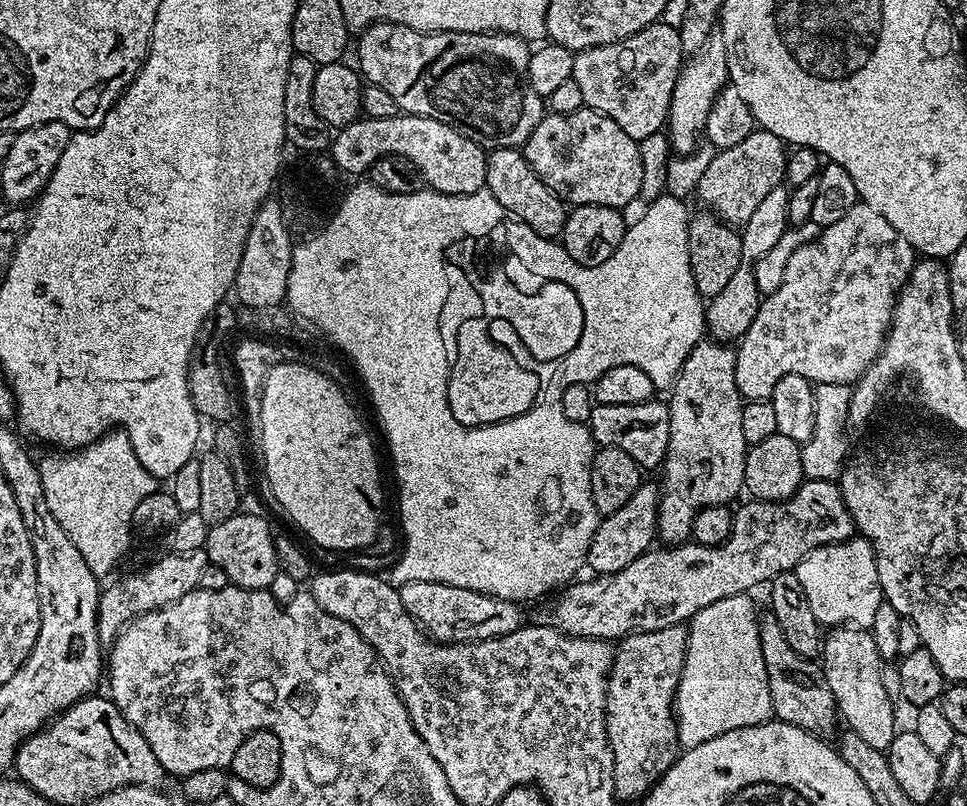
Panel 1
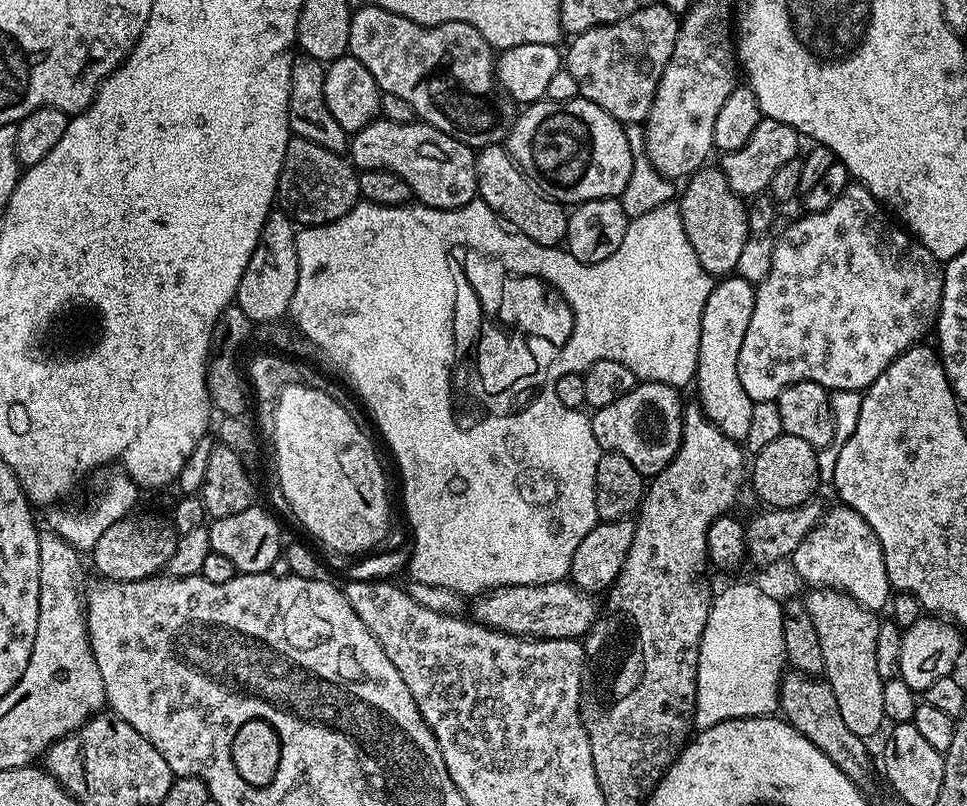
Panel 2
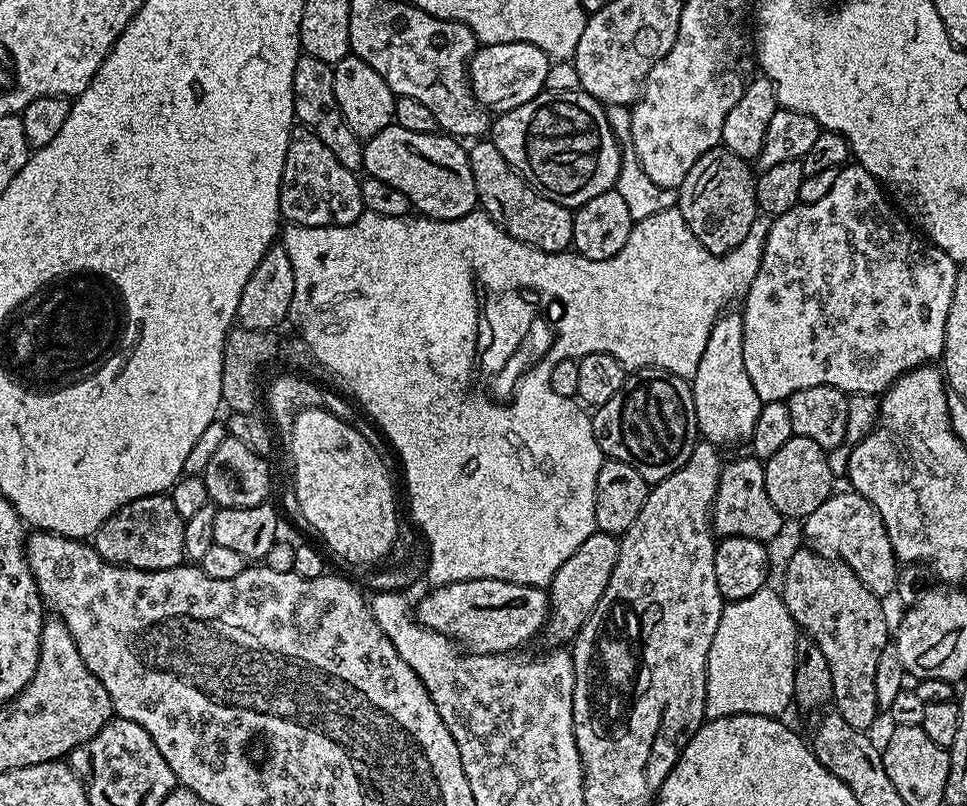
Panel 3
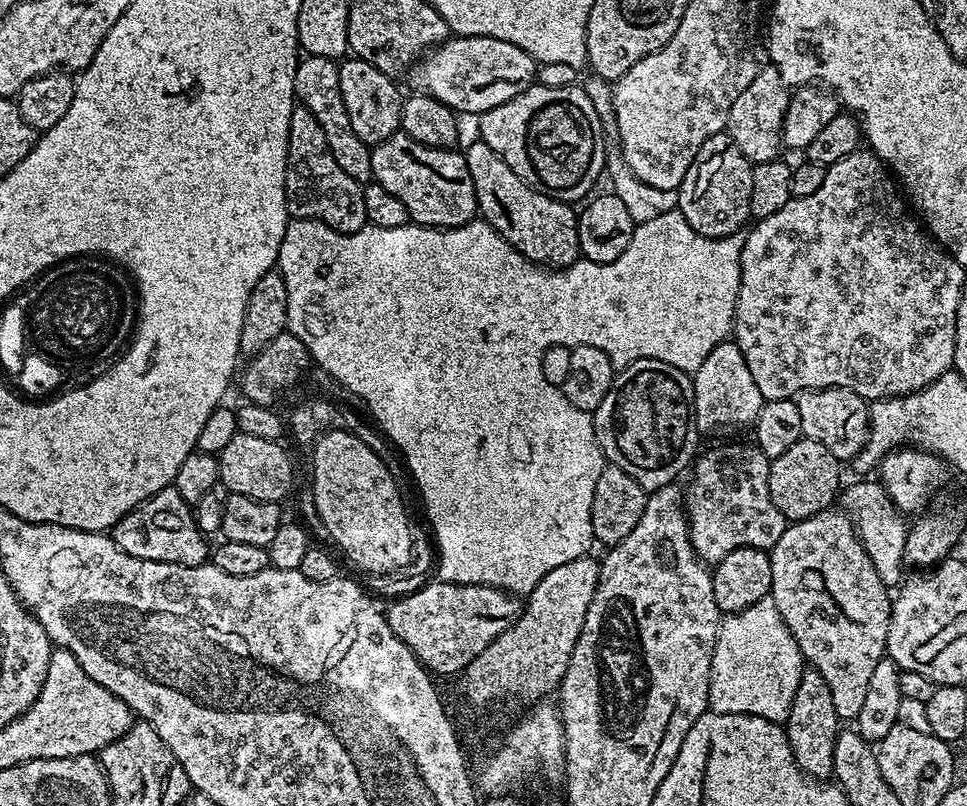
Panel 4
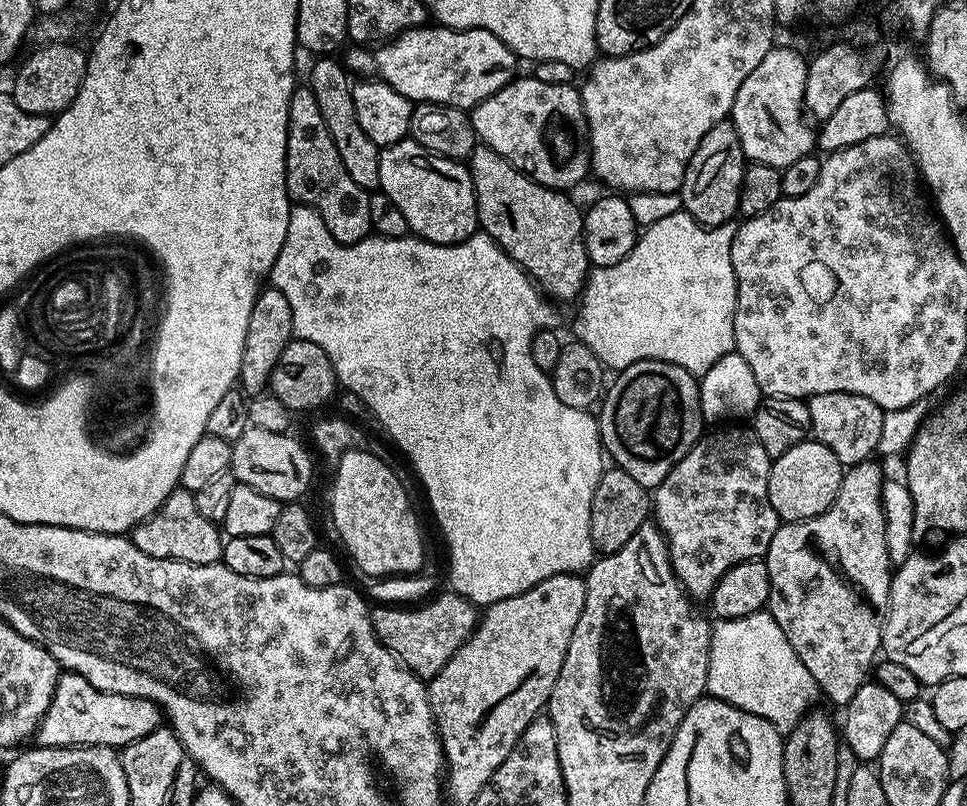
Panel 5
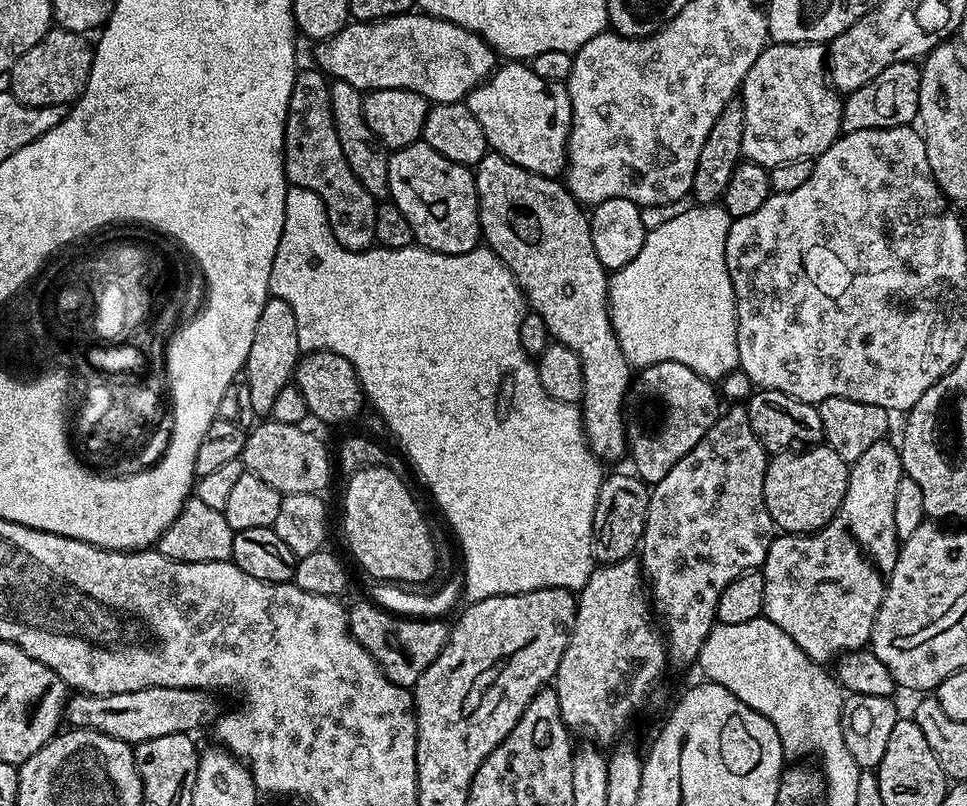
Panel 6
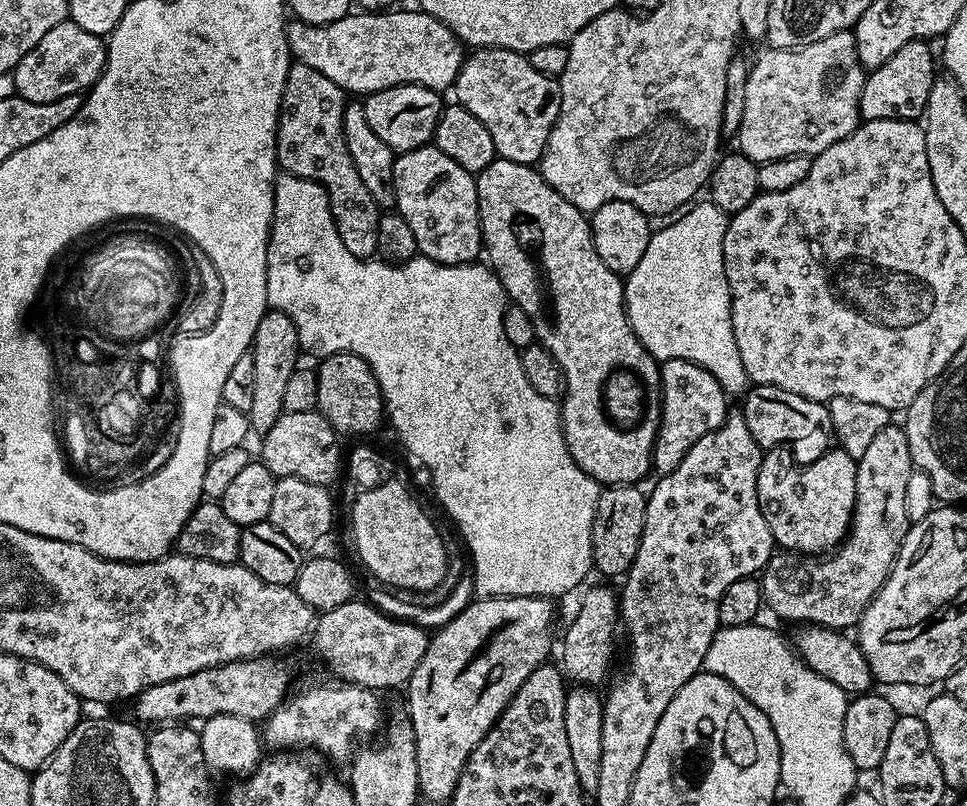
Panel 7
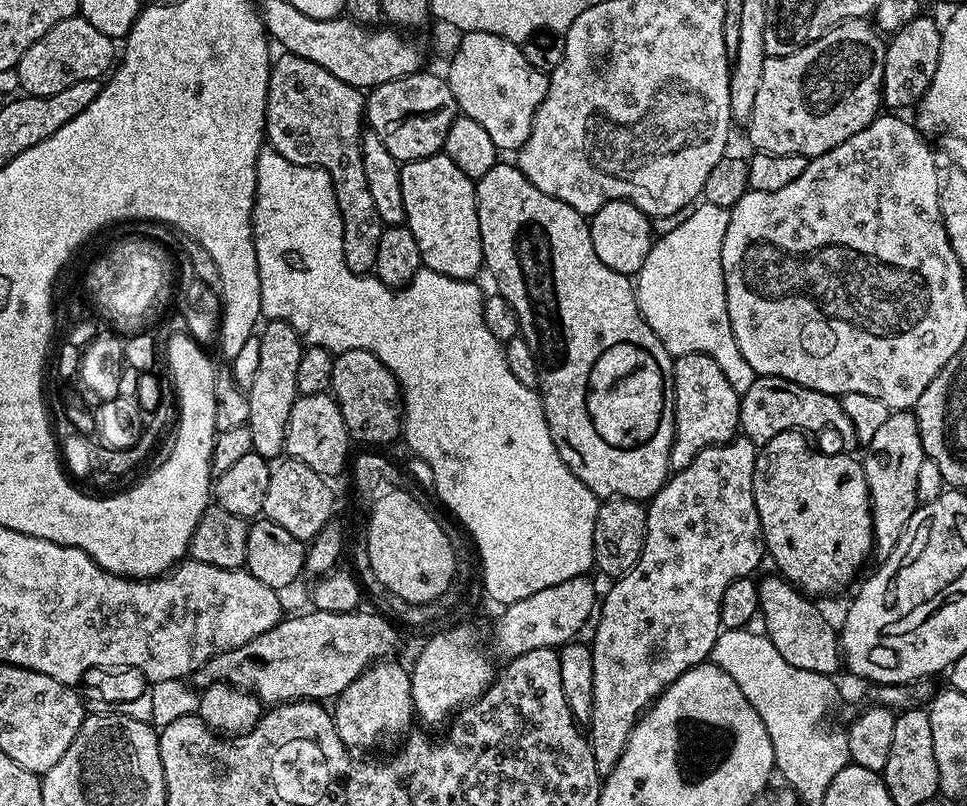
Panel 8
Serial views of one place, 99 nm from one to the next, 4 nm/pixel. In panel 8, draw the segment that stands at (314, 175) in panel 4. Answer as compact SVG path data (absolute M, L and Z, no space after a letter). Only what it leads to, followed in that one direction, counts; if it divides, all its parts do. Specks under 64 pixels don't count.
M289 52L277 55L273 59L264 123L267 143L278 154L282 154L286 162L294 162L298 166L324 168L330 174L342 218L342 254L346 258L346 266L350 266L350 270L359 276L367 276L375 269L378 242L382 242L382 234L386 227L378 218L378 210L370 194L370 185L366 182L366 169L362 167L360 137L365 128L366 96L361 89L342 82L342 78L334 78L334 74L330 74L330 70L322 70L318 62L298 58Z

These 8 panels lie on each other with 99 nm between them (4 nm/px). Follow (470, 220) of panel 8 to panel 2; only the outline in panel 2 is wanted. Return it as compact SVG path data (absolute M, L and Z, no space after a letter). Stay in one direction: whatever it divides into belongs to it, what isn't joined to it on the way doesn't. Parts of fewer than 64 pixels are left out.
M377 118L350 140L350 160L357 169L390 170L406 178L419 203L428 208L461 208L477 199L476 157L467 144L423 122L403 124Z

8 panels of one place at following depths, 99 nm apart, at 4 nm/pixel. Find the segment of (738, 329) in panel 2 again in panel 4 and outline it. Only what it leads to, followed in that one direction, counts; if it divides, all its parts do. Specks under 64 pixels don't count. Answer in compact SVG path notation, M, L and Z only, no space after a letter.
M727 340L716 346L692 377L695 386L696 431L699 435L728 438L731 437L728 435L746 427L749 429L755 423L765 399L755 385L750 368L735 341Z

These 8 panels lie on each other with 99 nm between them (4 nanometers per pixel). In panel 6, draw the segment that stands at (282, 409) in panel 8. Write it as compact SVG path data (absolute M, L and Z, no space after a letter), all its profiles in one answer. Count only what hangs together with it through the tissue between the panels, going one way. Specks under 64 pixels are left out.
M270 298L258 314L258 326L254 330L254 342L250 342L250 354L242 369L243 379L250 386L250 403L253 404L257 417L269 415L274 406L274 398L282 386L293 379L296 365L302 355L298 346L298 322L294 322L294 310L281 300Z

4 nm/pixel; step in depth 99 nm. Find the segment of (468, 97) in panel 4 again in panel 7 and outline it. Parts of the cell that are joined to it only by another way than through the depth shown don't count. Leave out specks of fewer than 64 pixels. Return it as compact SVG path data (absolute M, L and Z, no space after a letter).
M356 10L329 24L307 24L293 19L287 25L288 50L297 64L314 66L345 93L367 94L399 84L421 84L451 89L464 65L465 45L429 12Z

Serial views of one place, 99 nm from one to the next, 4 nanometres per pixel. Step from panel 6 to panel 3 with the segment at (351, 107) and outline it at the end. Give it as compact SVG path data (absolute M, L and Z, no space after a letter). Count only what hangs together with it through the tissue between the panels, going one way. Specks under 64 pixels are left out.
M302 54L294 66L294 110L295 119L303 127L308 128L318 138L322 138L322 146L346 166L346 170L359 173L364 166L364 146L356 137L354 130L346 126L346 118L342 118L342 110L338 110L338 98L334 98L334 74L332 65L322 62L322 58L314 58Z

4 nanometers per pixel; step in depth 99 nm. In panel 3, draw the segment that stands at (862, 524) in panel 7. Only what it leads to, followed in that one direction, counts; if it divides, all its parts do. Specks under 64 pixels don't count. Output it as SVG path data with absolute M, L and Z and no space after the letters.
M812 550L796 552L784 568L784 604L790 610L797 629L809 636L826 654L830 678L834 678L832 704L835 712L850 726L871 729L878 707L875 700L874 674L882 650L890 643L890 624L884 617L881 597L875 596L850 570L839 562L825 562Z

